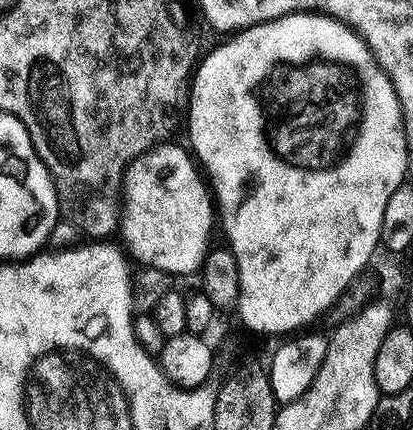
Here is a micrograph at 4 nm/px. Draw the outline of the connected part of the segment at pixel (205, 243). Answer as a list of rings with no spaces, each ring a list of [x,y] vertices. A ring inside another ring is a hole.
[[[166,144],[151,146],[124,171],[120,195],[120,235],[122,234],[123,242],[121,245],[135,263],[138,261],[139,267],[151,266],[168,272],[171,276],[197,275],[201,271],[207,250],[212,246],[210,229],[213,226],[215,229],[216,226],[216,206],[212,201],[207,179],[200,173],[191,151],[185,145],[162,145]]]

